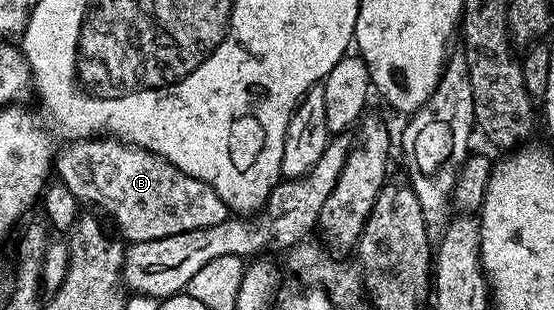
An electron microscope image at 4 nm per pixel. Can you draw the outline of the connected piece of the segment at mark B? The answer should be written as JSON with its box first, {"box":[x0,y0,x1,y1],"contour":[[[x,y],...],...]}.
{"box":[54,135,230,242],"contour":[[[100,135],[91,139],[72,139],[65,145],[68,146],[61,151],[60,158],[58,153],[54,161],[55,172],[56,169],[60,172],[59,180],[85,206],[101,205],[120,228],[119,236],[125,242],[166,239],[166,235],[182,235],[182,231],[214,227],[214,223],[222,223],[230,216],[230,206],[219,197],[214,187],[202,179],[194,179],[191,173],[178,171],[167,157],[160,157],[150,149],[137,149],[135,144],[105,139]]]}

